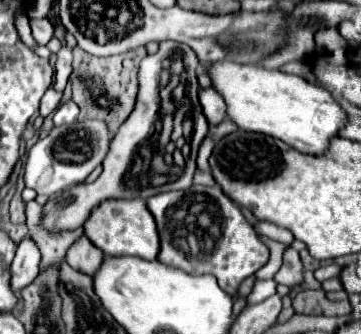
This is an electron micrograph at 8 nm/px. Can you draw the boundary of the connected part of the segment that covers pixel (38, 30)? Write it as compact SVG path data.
M31 20L31 30L33 30L33 38L41 46L45 46L53 38L53 32L55 32L49 20Z

